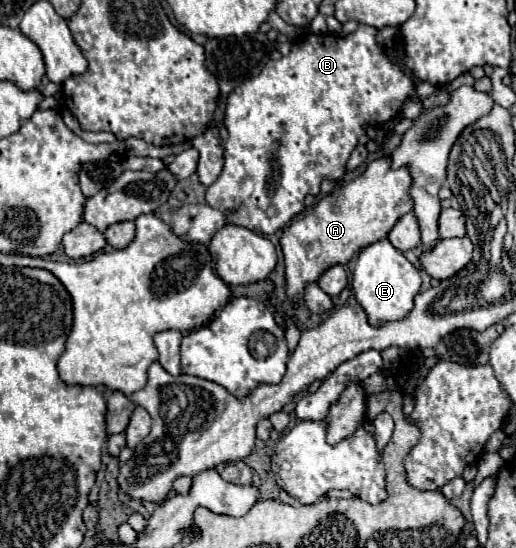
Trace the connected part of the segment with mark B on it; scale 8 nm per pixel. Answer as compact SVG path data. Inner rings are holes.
M358 24L348 36L306 34L292 44L288 56L270 60L256 78L242 82L228 94L224 116L230 134L224 142L226 162L220 178L206 190L206 202L212 208L232 212L228 220L252 232L264 236L276 232L304 210L306 194L320 194L322 180L338 180L346 174L346 162L366 124L382 124L396 116L404 102L418 98L414 80L386 56L376 42L376 32L372 26Z

